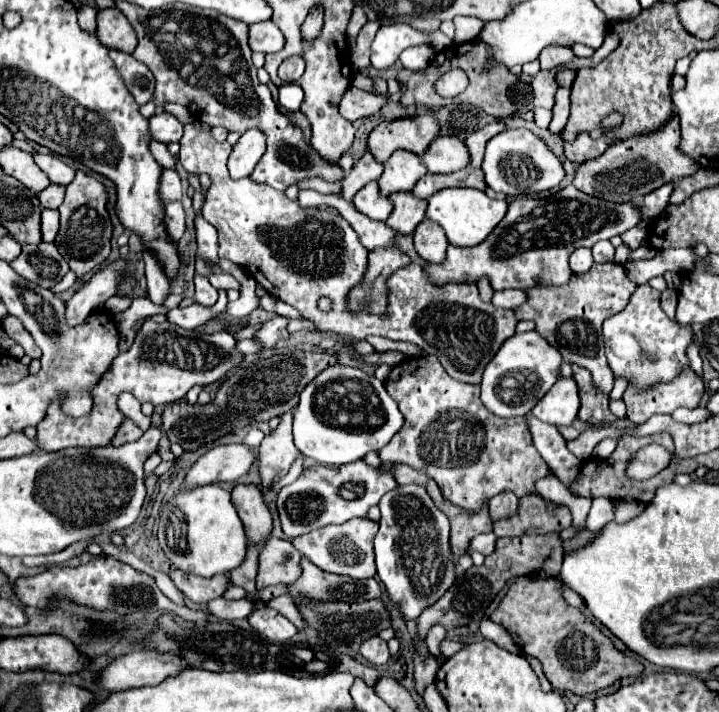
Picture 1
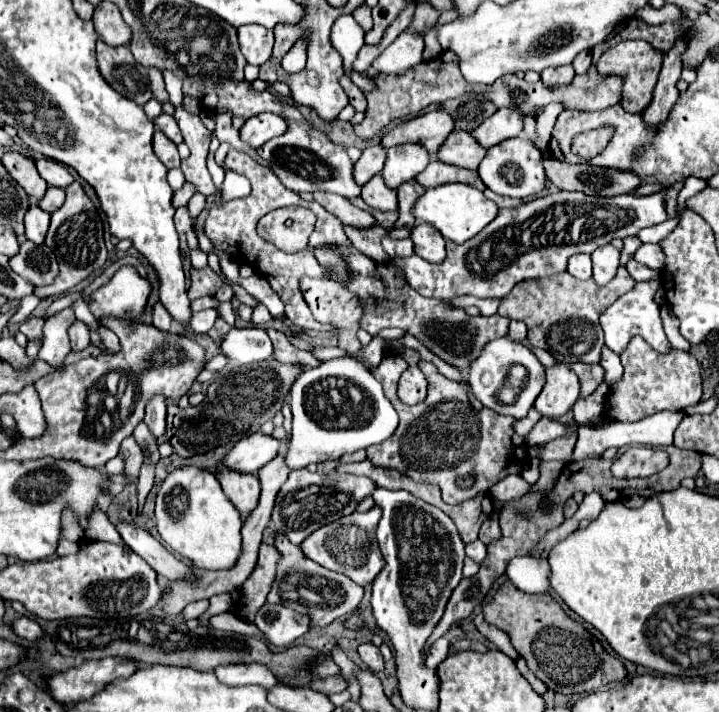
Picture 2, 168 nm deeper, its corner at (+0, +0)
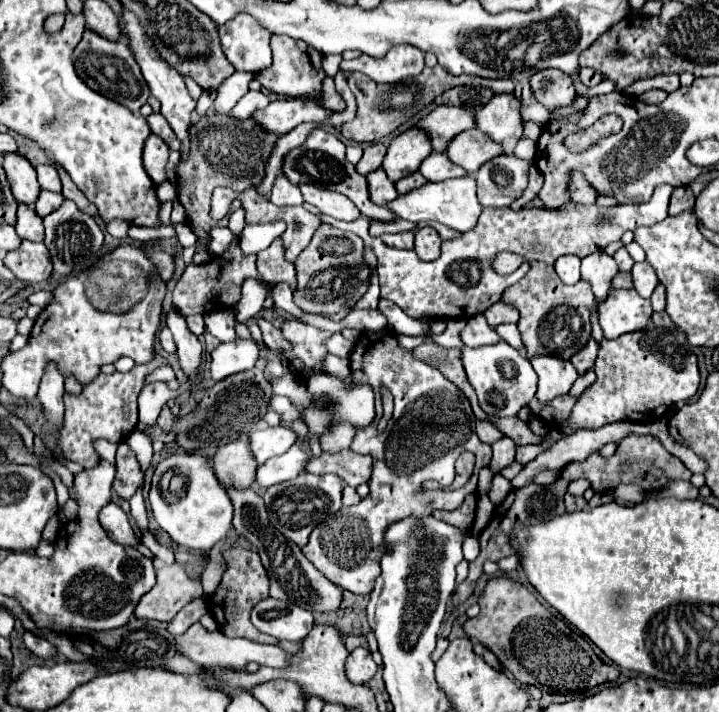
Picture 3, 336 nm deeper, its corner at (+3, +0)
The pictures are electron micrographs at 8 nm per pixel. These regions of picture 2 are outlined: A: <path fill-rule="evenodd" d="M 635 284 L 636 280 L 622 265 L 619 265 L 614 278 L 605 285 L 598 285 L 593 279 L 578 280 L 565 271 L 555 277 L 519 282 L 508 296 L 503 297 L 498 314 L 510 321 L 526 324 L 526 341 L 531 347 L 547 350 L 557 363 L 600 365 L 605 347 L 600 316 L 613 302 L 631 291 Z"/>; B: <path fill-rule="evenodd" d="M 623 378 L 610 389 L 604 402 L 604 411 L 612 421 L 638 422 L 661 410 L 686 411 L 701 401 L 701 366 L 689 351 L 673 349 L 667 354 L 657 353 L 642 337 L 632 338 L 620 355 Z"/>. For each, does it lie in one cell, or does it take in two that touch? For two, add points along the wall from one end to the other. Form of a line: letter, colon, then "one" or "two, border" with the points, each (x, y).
A: one
B: one

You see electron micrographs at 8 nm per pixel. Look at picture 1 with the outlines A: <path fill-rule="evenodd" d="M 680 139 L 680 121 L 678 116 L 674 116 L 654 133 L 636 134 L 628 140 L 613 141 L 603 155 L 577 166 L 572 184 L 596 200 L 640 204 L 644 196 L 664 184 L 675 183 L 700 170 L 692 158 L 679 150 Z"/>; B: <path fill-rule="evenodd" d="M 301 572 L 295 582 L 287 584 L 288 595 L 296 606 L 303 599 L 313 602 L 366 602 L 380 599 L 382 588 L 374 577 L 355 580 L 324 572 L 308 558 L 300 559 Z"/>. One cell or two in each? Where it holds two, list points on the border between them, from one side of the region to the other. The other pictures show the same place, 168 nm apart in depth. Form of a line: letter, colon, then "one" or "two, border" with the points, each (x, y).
A: one
B: one

